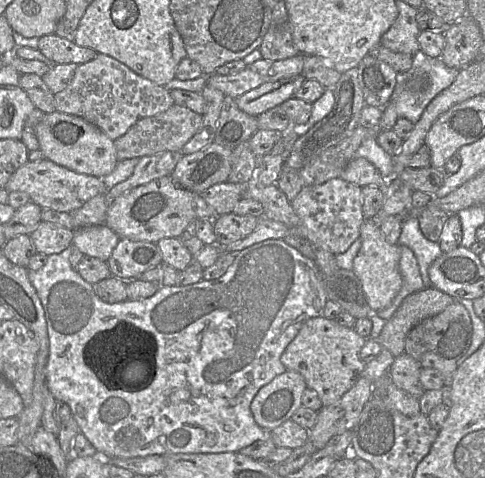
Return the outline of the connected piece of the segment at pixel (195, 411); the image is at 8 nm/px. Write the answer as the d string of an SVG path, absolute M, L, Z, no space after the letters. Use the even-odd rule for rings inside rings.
M268 239L239 251L227 271L217 279L203 279L186 286L161 286L154 295L145 299L107 303L97 296L93 285L85 281L71 266L70 255L71 247L61 253L49 255L41 269L29 271L28 275L40 298L47 322L49 337L47 388L57 401L64 402L70 407L80 432L102 458L111 460L164 454L240 452L244 447L269 436L270 431L261 428L254 420L250 404L261 387L287 371L281 362L281 355L296 337L302 324L311 318L323 316L328 299L324 277L314 260L302 255L283 239Z

